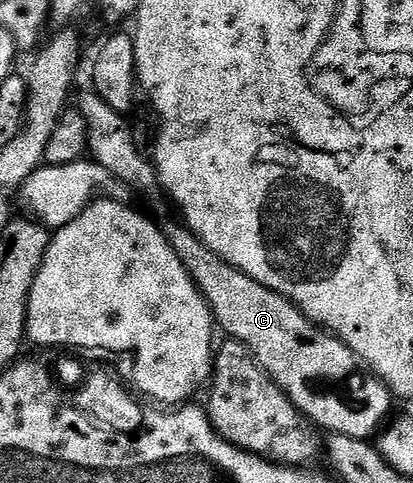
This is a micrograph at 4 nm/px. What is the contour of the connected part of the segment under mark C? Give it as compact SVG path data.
M176 223L164 225L165 237L169 240L171 250L175 250L179 262L183 262L183 270L191 274L195 286L201 291L201 297L209 304L216 327L220 331L222 328L228 339L238 340L240 344L247 346L249 355L256 360L257 365L281 387L288 400L302 414L308 416L318 429L326 428L324 431L329 434L338 432L351 438L369 440L372 432L376 433L390 419L389 407L395 404L395 400L389 389L376 376L364 371L357 372L357 355L346 348L336 336L308 320L290 300L275 294L275 290L267 290L267 286L247 278L247 274L235 270L235 266L223 262L184 223Z

